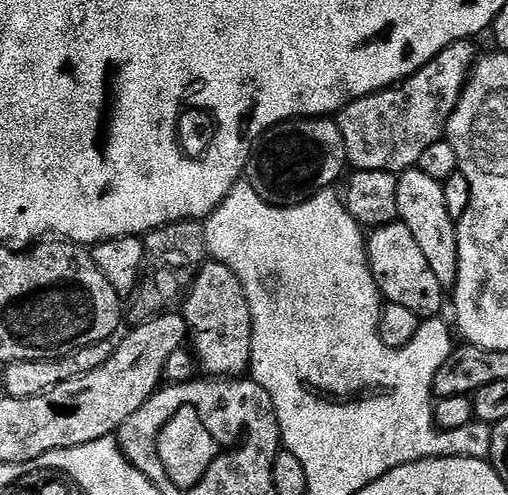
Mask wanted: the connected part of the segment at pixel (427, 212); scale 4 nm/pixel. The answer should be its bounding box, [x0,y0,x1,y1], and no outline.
[396,168,458,288]

